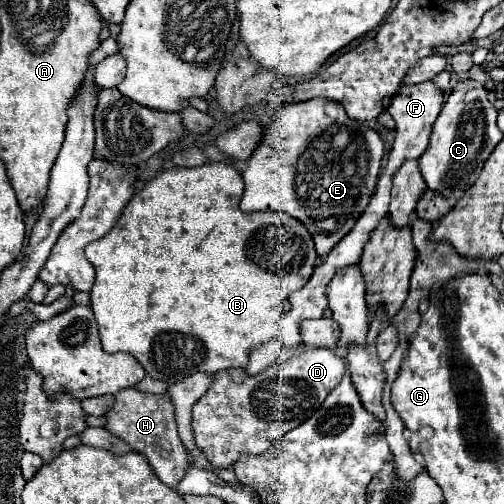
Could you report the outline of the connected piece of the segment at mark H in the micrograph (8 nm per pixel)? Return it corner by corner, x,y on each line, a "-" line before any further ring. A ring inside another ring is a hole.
135,387
119,391
115,395
115,403
111,411
105,413
107,423
105,429
113,433
115,437
123,439
131,449
143,453
153,467
155,475
169,487
177,487
177,483
187,475
189,469
189,457
187,451
177,435
177,423
175,423
175,407
173,401
167,395
153,395
135,391

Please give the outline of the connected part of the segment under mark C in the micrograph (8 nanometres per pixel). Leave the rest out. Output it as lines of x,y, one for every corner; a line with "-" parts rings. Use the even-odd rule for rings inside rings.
473,79
457,81
455,89
447,95
443,111
435,121
435,131
431,133
431,143
427,151
419,157
421,175
429,189
439,191
451,201
457,201
471,183
475,183
483,163
495,149
495,145
503,139
495,119
497,111
489,101
489,91
475,83

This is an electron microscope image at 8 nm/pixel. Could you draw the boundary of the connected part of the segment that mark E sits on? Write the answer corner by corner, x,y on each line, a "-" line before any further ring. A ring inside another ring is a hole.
323,97
301,103
285,103
277,111
273,123
263,127
263,139
247,161
247,169
243,171
245,193
239,207
243,211
281,211
299,219
313,235
317,253
325,255
335,243
339,243
339,239
343,239
343,235
347,235
347,231
351,231
355,219
359,219
359,215
365,211
375,191
375,181
383,155
385,147
377,131
371,129
367,123
355,123
353,119
349,119
341,103
-
343,127
349,131
351,141
349,145
339,147
335,145
335,137
341,133

